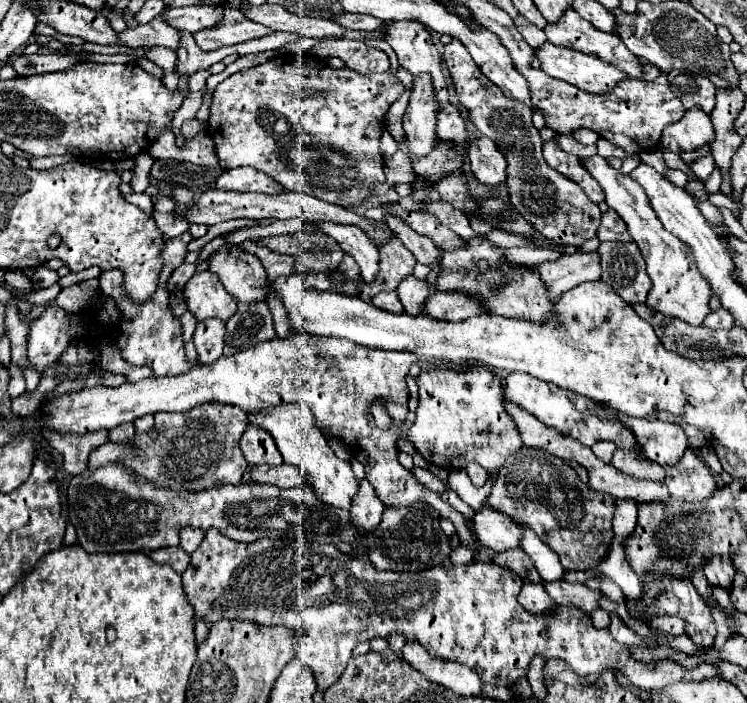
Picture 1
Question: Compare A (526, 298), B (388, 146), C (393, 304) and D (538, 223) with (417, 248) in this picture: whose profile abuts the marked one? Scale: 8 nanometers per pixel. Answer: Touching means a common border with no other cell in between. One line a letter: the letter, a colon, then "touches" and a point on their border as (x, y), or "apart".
A: touches (439, 260)
B: apart
C: apart
D: apart

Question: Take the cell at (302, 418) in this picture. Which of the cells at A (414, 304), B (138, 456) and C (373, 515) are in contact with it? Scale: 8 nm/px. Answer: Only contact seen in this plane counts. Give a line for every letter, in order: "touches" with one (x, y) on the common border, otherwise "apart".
A: apart
B: touches (245, 421)
C: touches (354, 494)

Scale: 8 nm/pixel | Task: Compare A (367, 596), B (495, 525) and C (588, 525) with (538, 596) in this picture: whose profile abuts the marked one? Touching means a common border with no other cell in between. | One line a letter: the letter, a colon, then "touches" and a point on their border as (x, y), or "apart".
A: touches (526, 608)
B: apart
C: apart

